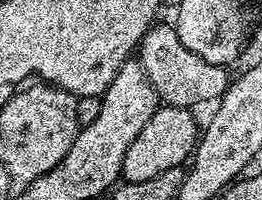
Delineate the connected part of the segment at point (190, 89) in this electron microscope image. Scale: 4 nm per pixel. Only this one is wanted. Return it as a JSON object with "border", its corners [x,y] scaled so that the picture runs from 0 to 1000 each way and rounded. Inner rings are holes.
{"border":[[[592,110],[584,135],[557,150],[557,175],[519,260],[565,405],[595,445],[607,500],[656,535],[756,545],[767,515],[786,515],[798,495],[805,505],[844,495],[885,410],[882,380],[863,380],[866,340],[828,335],[767,300],[691,220],[664,125],[618,110]]]}

